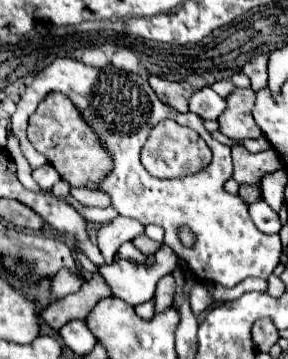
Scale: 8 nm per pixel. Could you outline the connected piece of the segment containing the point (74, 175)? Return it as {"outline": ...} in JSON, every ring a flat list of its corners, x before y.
{"outline":[[49,94,35,114,29,118,27,128,29,142,33,148,49,158,53,166,59,170,59,174,71,184,71,186,87,186,99,182,111,168,111,160,107,152,101,148,97,136,93,130,81,120,81,114,77,108,63,96,63,94]]}

